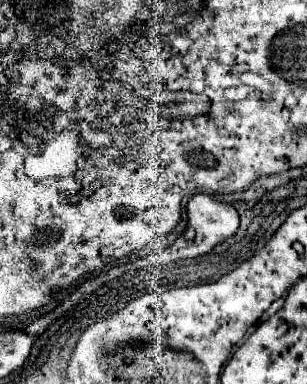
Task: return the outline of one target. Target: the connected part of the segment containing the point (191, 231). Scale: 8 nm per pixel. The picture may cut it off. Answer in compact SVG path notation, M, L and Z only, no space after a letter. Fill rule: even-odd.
M196 194L192 196L192 200L196 200L196 208L192 208L192 204L188 204L188 228L184 232L184 236L180 236L168 250L166 250L166 264L168 262L176 262L176 260L184 260L184 258L198 258L206 252L210 252L216 244L224 242L226 238L234 236L238 226L240 226L240 218L238 212L224 202L218 202L206 194Z

